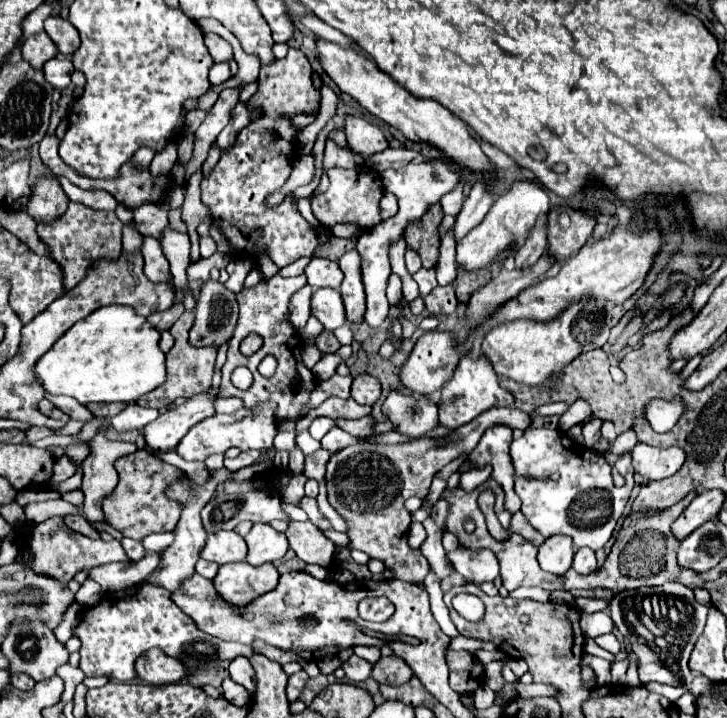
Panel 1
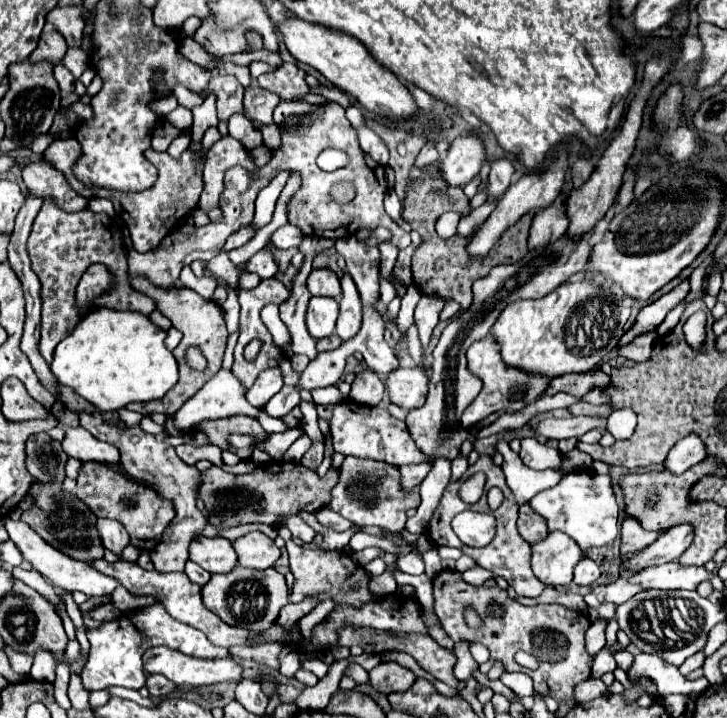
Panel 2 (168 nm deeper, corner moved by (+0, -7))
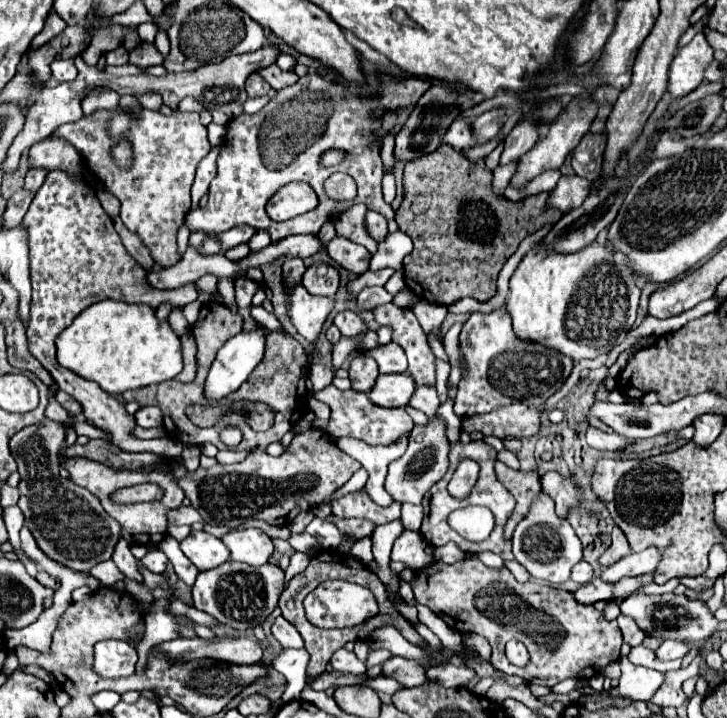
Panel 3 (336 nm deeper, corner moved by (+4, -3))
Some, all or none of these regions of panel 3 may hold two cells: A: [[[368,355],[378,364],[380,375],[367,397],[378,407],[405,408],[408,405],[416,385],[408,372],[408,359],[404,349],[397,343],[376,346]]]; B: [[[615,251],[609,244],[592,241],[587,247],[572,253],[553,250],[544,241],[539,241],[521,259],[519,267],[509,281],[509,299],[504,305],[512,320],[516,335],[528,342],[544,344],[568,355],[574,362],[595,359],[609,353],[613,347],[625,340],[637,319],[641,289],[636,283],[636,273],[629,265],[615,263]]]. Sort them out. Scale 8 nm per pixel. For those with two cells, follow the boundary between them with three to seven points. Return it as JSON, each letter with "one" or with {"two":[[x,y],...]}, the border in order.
{"A":{"two":[[407,372],[393,373],[380,374]]},"B":"one"}

